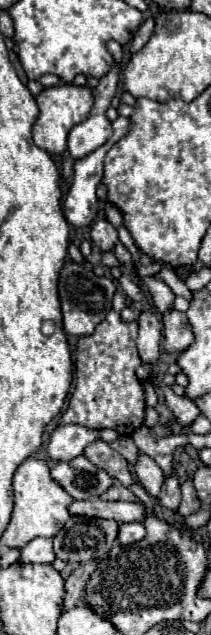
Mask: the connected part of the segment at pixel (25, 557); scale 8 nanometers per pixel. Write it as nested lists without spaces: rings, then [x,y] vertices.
[[[36,538],[32,542],[28,542],[22,548],[22,556],[20,562],[34,562],[34,564],[44,564],[44,562],[54,562],[56,554],[52,548],[52,538]]]

